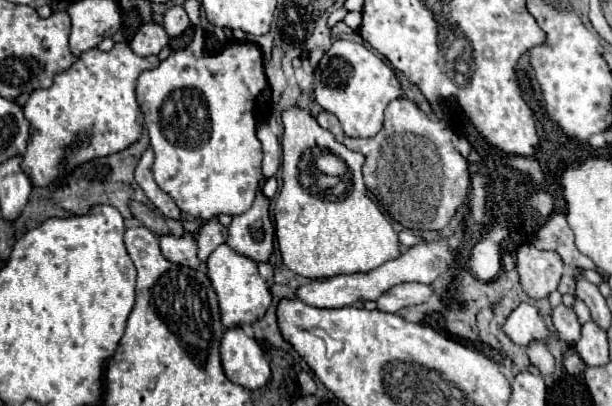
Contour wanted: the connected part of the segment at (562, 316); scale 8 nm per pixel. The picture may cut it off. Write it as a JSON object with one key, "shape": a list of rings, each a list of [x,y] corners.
{"shape":[[[560,304],[558,308],[554,308],[552,312],[552,322],[556,328],[556,338],[566,342],[568,346],[574,346],[578,342],[580,336],[580,324],[576,320],[576,314],[572,308],[566,308],[564,304]]]}

